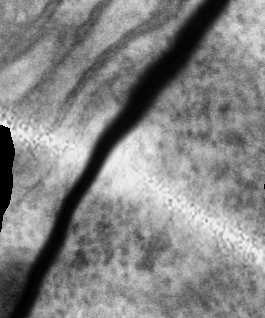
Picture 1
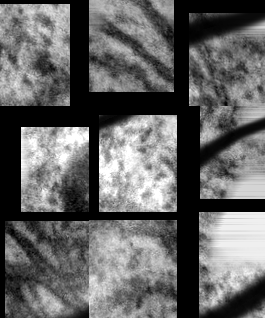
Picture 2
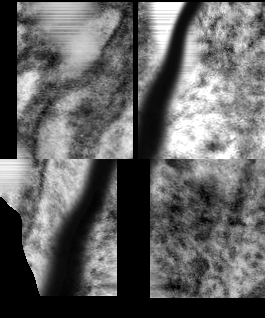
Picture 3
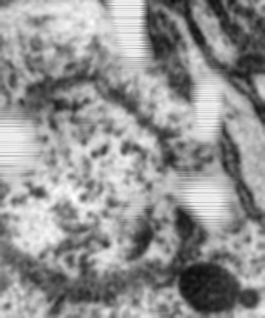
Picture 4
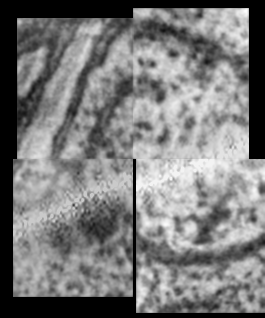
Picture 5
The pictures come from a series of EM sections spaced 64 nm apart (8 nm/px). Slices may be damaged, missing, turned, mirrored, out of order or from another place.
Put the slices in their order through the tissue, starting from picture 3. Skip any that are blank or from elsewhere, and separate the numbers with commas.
3, 4, 5, 1, 2

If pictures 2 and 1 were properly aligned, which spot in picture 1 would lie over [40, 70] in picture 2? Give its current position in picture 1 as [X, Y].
[82, 266]

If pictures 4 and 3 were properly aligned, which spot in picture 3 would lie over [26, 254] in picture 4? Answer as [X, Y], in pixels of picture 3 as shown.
[239, 201]

